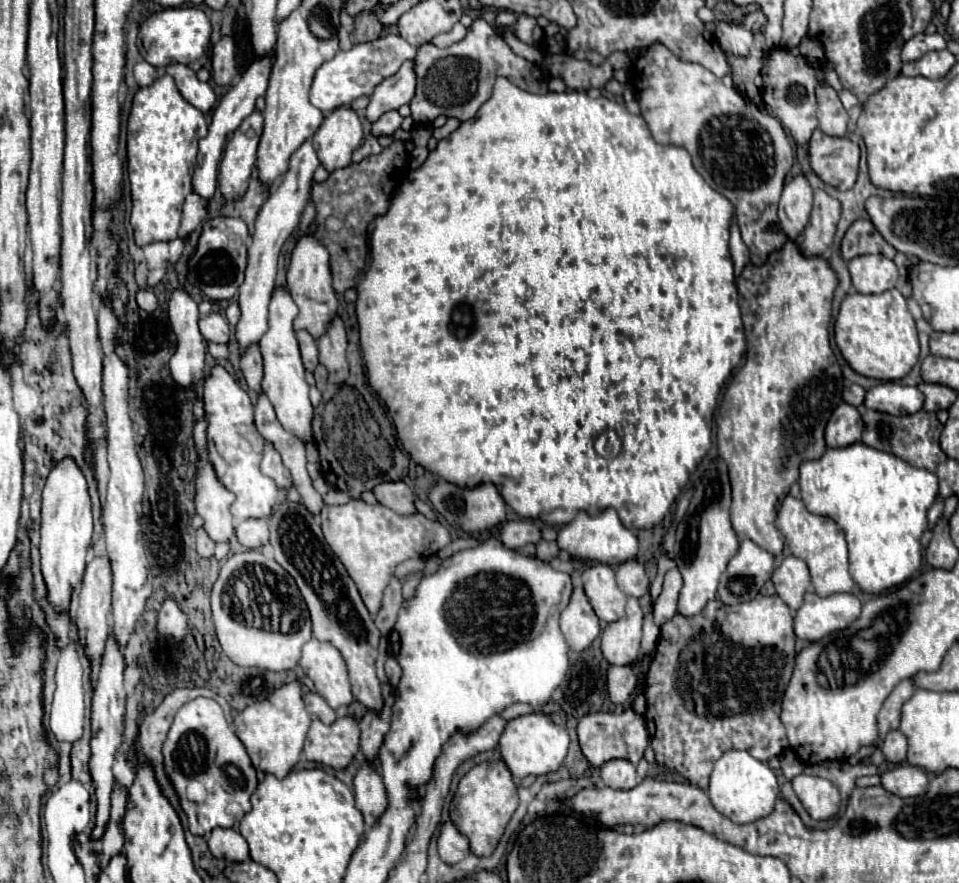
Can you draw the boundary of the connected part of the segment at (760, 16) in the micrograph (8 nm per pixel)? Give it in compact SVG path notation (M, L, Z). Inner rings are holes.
M756 11L756 13L746 13L744 17L744 27L750 29L752 33L758 33L764 25L766 25L766 15L762 11Z

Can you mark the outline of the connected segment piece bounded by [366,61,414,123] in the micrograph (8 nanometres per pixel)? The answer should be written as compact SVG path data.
M404 61L394 77L388 77L378 85L366 107L366 119L378 121L384 113L400 109L414 97L414 61Z

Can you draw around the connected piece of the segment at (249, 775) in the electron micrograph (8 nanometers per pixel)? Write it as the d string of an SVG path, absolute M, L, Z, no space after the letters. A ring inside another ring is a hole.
M198 697L188 701L178 713L176 719L172 723L172 729L168 733L168 739L164 741L164 769L168 771L168 779L172 781L178 797L180 797L180 805L188 817L188 827L194 835L202 835L208 837L210 831L218 825L218 827L232 827L236 821L242 819L244 813L250 811L250 795L256 789L256 769L252 767L242 741L236 737L236 733L230 729L222 707L214 701L214 699L206 699L206 697ZM234 763L244 779L246 785L240 789L234 789L224 773L224 765ZM190 779L200 781L208 795L204 803L192 803L186 799L186 783Z

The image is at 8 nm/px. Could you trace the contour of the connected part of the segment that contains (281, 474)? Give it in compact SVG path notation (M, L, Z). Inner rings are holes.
M266 441L264 443L264 453L262 453L262 463L260 463L260 471L268 477L272 477L276 481L278 487L290 487L292 485L292 477L290 471L286 469L286 465L282 463L280 453L276 451L276 447Z

